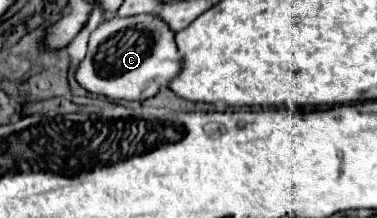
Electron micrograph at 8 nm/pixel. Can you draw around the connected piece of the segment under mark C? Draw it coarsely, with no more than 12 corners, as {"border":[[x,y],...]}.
{"border":[[114,16],[88,40],[76,82],[146,100],[178,74],[156,16]]}

